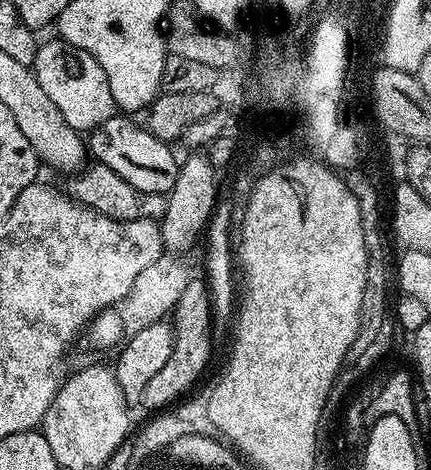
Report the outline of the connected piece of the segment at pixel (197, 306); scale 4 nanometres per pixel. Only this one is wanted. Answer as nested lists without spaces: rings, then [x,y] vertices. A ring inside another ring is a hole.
[[[191,277],[185,285],[184,292],[176,301],[173,310],[173,326],[175,328],[173,353],[169,353],[169,361],[165,361],[163,368],[149,380],[149,385],[145,385],[145,393],[141,400],[142,406],[147,406],[151,413],[162,412],[176,401],[182,400],[191,391],[190,387],[198,381],[199,374],[206,369],[207,362],[211,359],[213,338],[210,299],[207,296],[207,285],[202,278]]]

